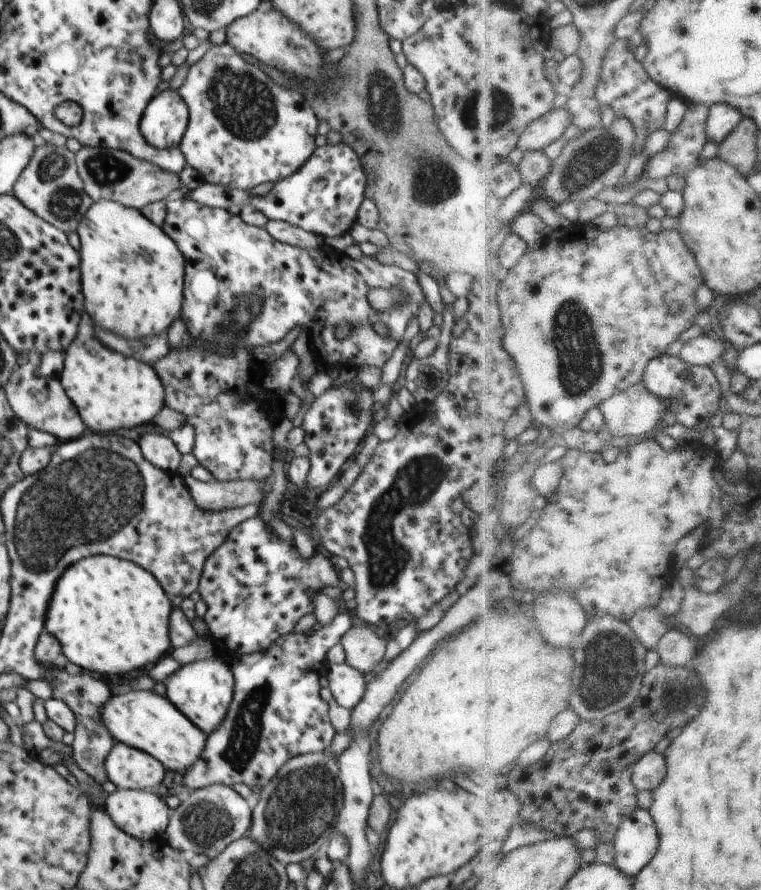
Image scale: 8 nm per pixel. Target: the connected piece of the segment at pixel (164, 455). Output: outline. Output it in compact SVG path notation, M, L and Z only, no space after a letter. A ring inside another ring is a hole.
M147 433L139 438L138 442L144 458L154 464L156 468L176 473L180 466L182 455L176 448L168 434Z

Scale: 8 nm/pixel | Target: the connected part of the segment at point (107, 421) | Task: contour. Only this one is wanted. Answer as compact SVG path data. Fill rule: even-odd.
M84 308L76 338L64 352L45 352L38 374L65 390L89 432L108 434L152 422L165 405L165 392L160 377L154 372L152 365L104 346L99 338L90 332L90 328L92 319L90 320Z

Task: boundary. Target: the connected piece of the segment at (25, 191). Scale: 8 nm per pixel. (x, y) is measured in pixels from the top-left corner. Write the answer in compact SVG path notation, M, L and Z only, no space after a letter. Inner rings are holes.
M36 135L34 139L37 142L36 150L14 184L12 194L54 228L59 228L67 235L69 232L76 232L88 208L94 204L94 200L84 190L84 182L76 164L76 154L70 152L66 146L48 144L40 135Z

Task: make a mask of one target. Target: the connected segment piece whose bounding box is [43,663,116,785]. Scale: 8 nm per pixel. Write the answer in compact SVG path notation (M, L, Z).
M53 663L44 664L44 668L46 668L48 676L43 678L49 681L52 686L52 699L65 702L68 708L74 711L76 717L76 728L73 732L74 740L72 743L73 760L91 776L94 784L102 785L107 781L105 758L110 754L116 741L104 726L100 710L113 694L107 684L98 680L98 678L94 678L94 676L90 676L88 672L71 675L65 669L54 669Z

